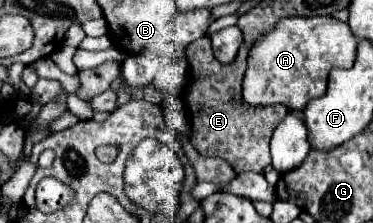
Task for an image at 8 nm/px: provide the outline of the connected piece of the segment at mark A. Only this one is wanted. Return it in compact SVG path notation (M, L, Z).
M285 17L249 49L243 99L249 105L283 103L293 111L303 111L311 99L325 93L329 71L333 67L353 67L355 55L357 39L347 23L335 17Z

